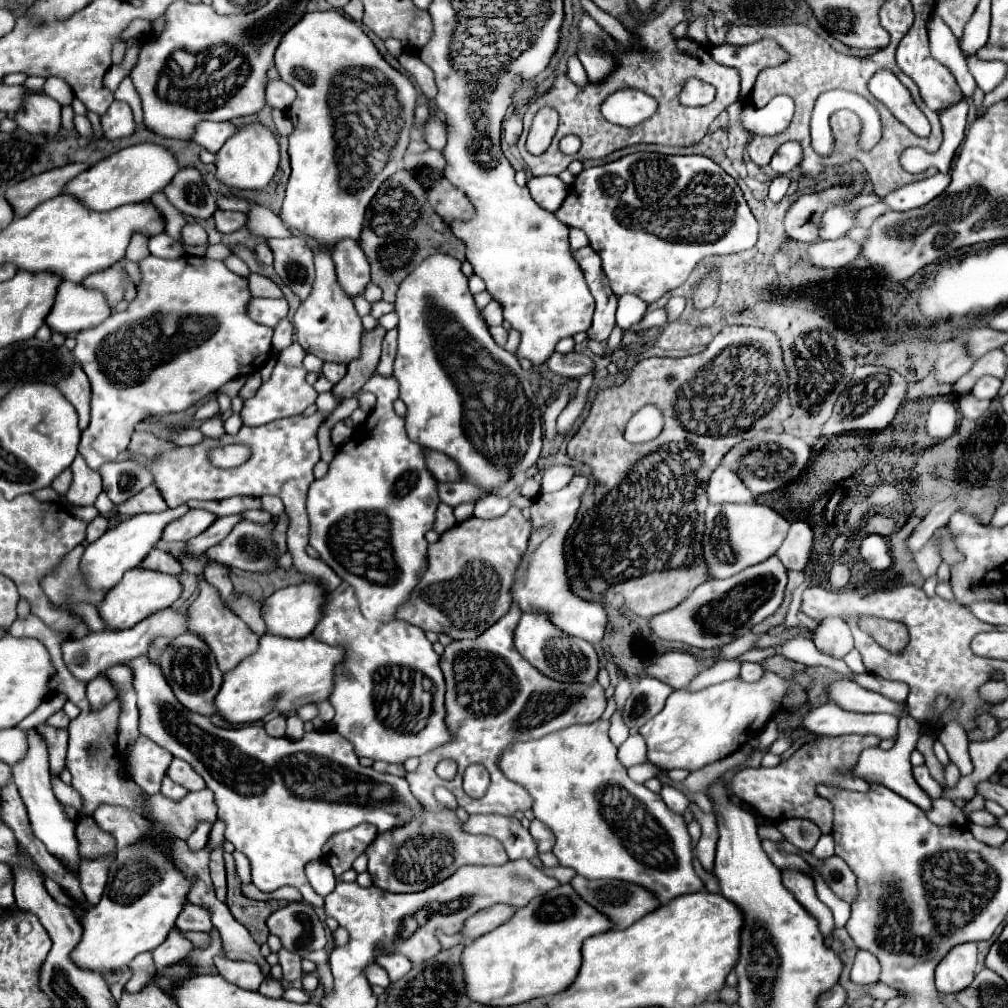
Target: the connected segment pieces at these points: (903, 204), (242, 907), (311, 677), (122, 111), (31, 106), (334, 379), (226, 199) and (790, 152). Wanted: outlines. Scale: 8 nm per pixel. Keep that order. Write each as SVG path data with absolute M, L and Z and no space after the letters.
M937 173L933 177L905 185L903 189L897 189L895 193L889 193L885 197L885 203L895 211L911 211L911 209L923 207L931 199L939 197L947 189L947 185L949 185L949 175Z
M225 853L225 867L227 867L227 907L231 909L231 915L247 927L251 937L263 945L267 941L269 929L267 919L277 909L289 905L289 901L251 901L241 893L241 881L235 871L235 861L229 853Z
M265 635L259 639L259 649L225 675L223 689L215 699L217 713L231 723L255 723L271 711L289 713L309 703L327 701L333 691L335 667L343 659L343 647L325 645L313 635L303 639Z
M113 101L109 111L101 117L101 125L103 125L105 137L111 141L121 139L121 137L129 137L135 131L131 107L123 101Z
M27 93L23 107L15 113L15 123L29 133L57 135L61 129L61 105L41 93Z
M325 363L323 365L323 377L327 377L331 383L339 383L347 373L347 365L339 363Z
M221 196L216 203L220 210L240 211L246 215L249 213L249 202L244 199L233 196Z
M787 141L775 151L775 155L771 159L771 169L779 175L785 175L785 173L793 171L801 163L801 159L803 159L801 145L797 141Z

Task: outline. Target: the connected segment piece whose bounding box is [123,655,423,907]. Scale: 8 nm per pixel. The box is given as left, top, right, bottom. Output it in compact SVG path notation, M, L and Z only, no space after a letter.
M141 655L125 661L123 665L133 671L141 735L167 749L173 757L187 761L205 779L207 787L215 793L219 819L227 825L225 839L231 841L237 851L247 855L251 861L253 885L261 891L275 891L291 885L301 891L305 903L323 907L323 897L313 891L305 877L305 865L321 857L321 849L331 835L361 823L371 823L377 827L377 833L385 833L413 821L423 809L403 777L377 773L373 767L359 765L351 741L341 737L337 731L311 731L305 733L303 739L293 741L287 737L269 737L259 725L239 729L215 727L209 717L191 713L177 701L163 671L159 669L159 663L153 663L147 655Z

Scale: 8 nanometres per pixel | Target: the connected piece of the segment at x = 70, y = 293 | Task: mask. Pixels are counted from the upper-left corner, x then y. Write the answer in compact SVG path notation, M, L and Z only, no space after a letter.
M63 281L45 323L59 333L79 333L101 325L109 315L111 307L99 289L87 289L81 283Z

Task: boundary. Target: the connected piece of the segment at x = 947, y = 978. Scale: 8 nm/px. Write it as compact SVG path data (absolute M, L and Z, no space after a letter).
M957 945L937 965L935 983L941 993L959 993L971 985L977 967L977 945Z

